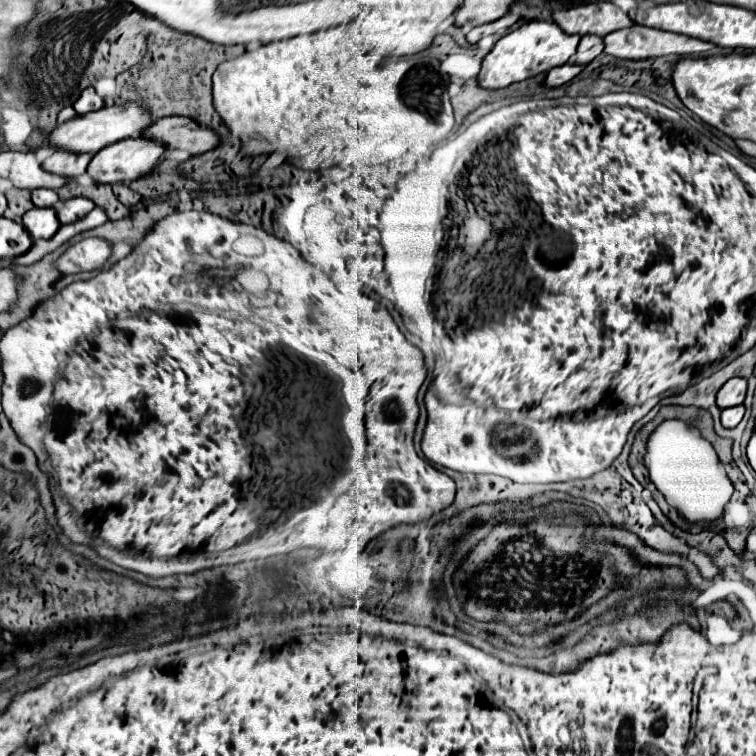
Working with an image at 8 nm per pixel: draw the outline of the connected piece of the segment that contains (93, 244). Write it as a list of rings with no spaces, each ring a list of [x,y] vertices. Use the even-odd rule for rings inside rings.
[[[85,238],[73,246],[69,246],[57,260],[55,268],[61,274],[79,274],[79,272],[93,272],[99,270],[105,260],[109,258],[111,248],[105,240],[99,238]]]

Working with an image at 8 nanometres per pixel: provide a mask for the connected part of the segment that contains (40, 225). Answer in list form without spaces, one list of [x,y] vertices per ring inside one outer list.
[[[33,208],[23,216],[23,226],[27,228],[33,240],[39,240],[51,238],[59,230],[61,222],[55,214],[55,208]]]

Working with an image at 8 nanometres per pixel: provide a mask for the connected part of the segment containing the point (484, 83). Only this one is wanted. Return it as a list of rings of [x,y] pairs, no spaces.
[[[531,20],[521,28],[509,32],[495,44],[495,48],[483,58],[483,66],[477,76],[477,82],[485,90],[503,90],[515,82],[533,78],[537,74],[547,74],[551,68],[569,62],[569,58],[577,50],[579,40],[581,40],[579,36],[565,34],[551,20]]]

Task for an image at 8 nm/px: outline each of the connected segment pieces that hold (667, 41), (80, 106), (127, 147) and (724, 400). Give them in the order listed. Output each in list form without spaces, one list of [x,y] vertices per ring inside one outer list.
[[[629,26],[623,30],[615,30],[607,34],[603,40],[605,40],[605,54],[623,60],[645,60],[667,54],[689,56],[715,48],[711,42],[703,42],[683,34],[659,32],[643,26]]]
[[[85,88],[81,92],[81,96],[77,98],[77,102],[73,104],[77,114],[87,114],[87,112],[95,112],[99,108],[103,108],[103,98],[95,92],[95,88]]]
[[[125,138],[101,148],[89,162],[87,174],[99,184],[131,182],[147,176],[167,148],[145,138]]]
[[[739,376],[731,378],[719,388],[719,392],[715,396],[715,402],[719,404],[721,410],[731,408],[731,406],[739,406],[739,404],[743,404],[745,390],[747,390],[747,382],[743,378],[739,378]]]

